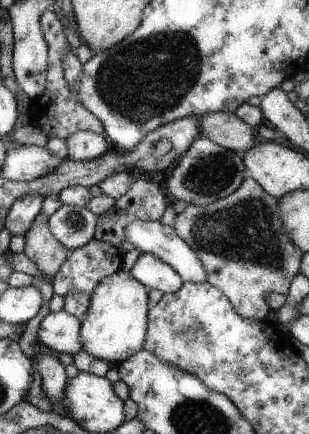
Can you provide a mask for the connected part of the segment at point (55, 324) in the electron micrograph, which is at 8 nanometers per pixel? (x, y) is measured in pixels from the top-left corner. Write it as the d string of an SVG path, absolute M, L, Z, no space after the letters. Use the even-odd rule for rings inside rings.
M62 309L50 312L38 325L37 341L54 352L76 355L85 347L81 320Z

